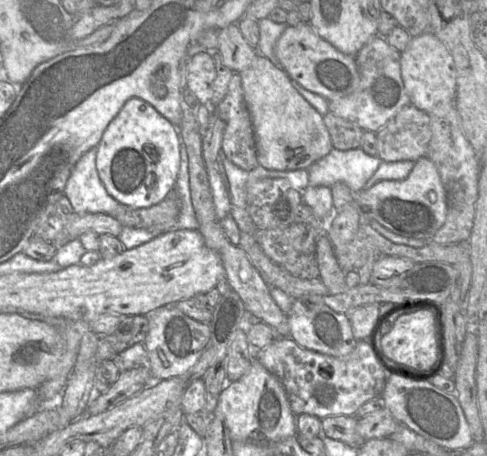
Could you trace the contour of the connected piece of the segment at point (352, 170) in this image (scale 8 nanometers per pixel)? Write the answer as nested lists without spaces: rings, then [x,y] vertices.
[[[333,147],[327,155],[308,168],[309,186],[331,187],[337,182],[343,182],[353,194],[357,193],[364,188],[366,182],[376,172],[381,162],[382,160],[378,156],[366,154],[360,147],[349,150],[338,150]]]

